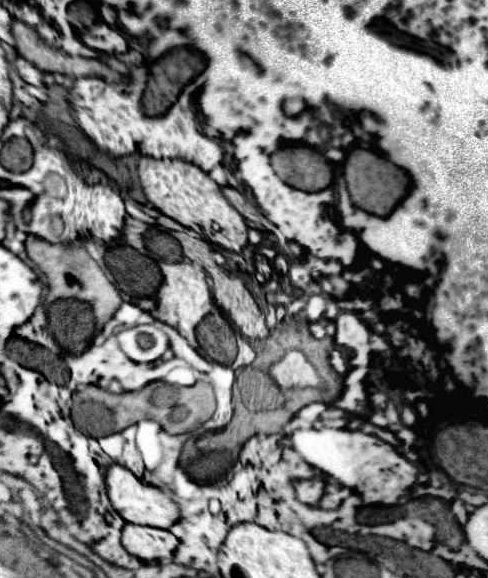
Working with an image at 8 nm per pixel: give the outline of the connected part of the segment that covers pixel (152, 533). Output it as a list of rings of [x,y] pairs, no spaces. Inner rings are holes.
[[[125,524],[121,532],[121,544],[131,556],[143,562],[153,562],[153,560],[171,558],[179,540],[167,530]]]

